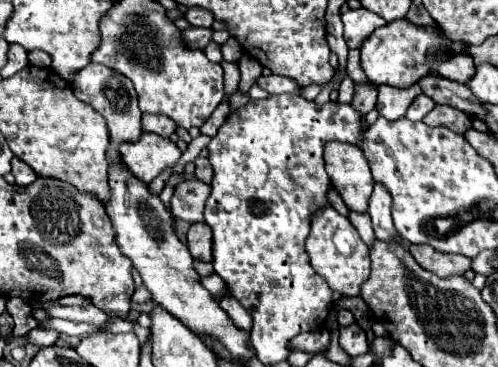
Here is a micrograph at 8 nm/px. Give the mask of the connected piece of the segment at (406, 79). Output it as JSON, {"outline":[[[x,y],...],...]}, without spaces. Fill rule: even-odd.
{"outline":[[[401,19],[377,29],[363,43],[361,67],[373,85],[385,83],[391,87],[409,87],[431,69],[451,81],[467,83],[475,75],[475,67],[471,65],[471,57],[463,57],[463,53],[455,53],[455,49],[463,49],[463,43],[447,41],[437,29],[423,29]]]}

